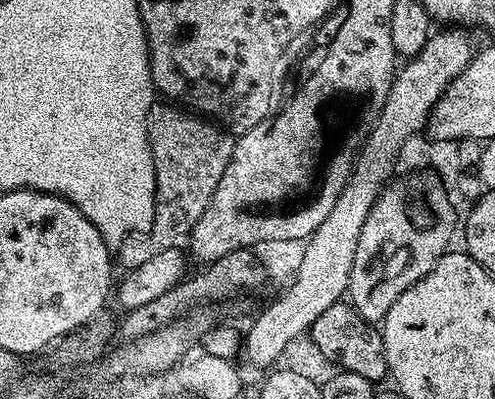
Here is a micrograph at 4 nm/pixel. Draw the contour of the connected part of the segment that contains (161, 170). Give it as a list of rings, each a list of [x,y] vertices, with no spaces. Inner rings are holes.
[[[154,102],[146,114],[146,126],[156,175],[156,213],[147,230],[132,232],[119,244],[118,264],[119,267],[121,264],[121,269],[124,270],[142,266],[142,262],[154,258],[154,254],[162,254],[162,250],[177,247],[187,237],[188,233],[192,231],[194,222],[198,222],[198,218],[202,218],[202,210],[206,210],[214,190],[218,190],[218,182],[221,180],[226,166],[230,166],[230,158],[234,154],[236,145],[233,133],[172,102]]]

